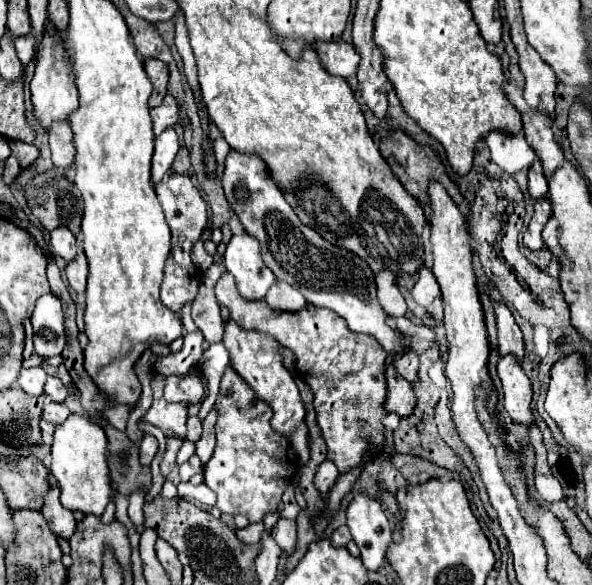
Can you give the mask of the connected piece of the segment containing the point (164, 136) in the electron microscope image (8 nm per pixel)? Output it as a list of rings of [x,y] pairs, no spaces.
[[[173,128],[163,130],[155,138],[155,154],[153,154],[153,170],[151,170],[151,178],[155,184],[169,172],[173,158],[177,156],[177,150],[179,150],[179,142]]]

